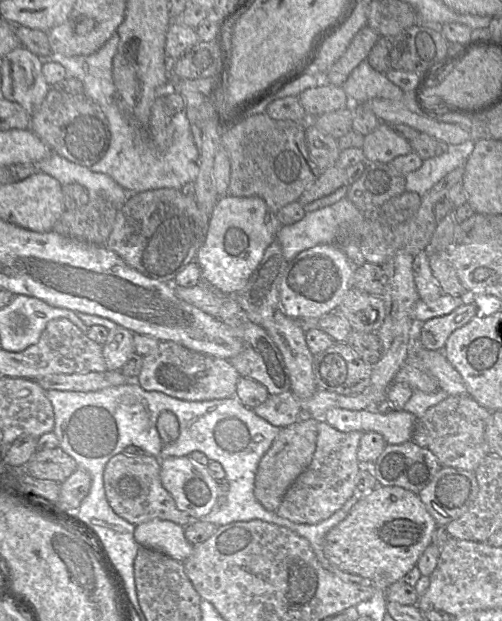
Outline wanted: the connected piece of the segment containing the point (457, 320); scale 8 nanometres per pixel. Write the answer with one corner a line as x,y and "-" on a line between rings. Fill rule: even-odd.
467,300
450,314
425,321
415,343
429,350
443,351
449,336
470,322
476,314
476,305

